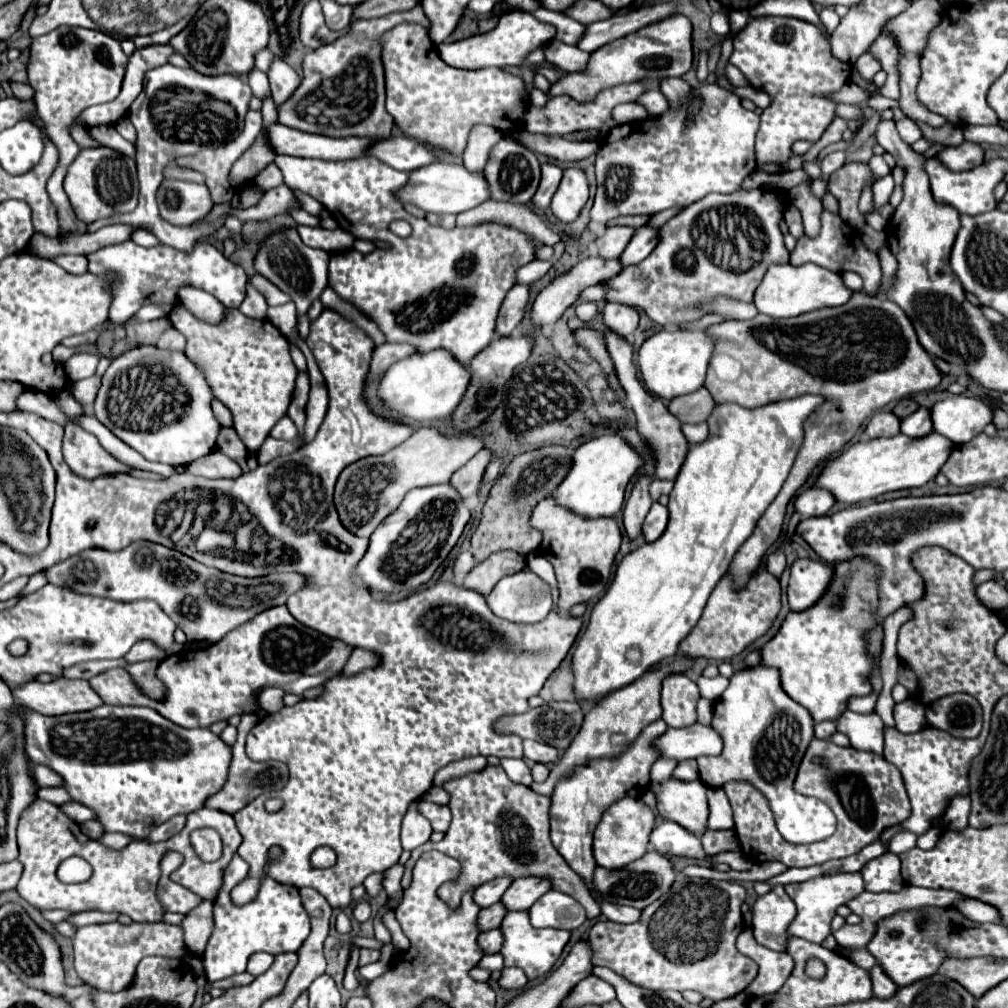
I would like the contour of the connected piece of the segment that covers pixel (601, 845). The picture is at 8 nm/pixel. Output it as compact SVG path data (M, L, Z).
M625 797L617 803L613 803L599 821L593 837L593 855L597 859L597 865L605 869L619 869L627 863L639 859L647 847L649 847L649 835L655 827L655 813L635 797Z

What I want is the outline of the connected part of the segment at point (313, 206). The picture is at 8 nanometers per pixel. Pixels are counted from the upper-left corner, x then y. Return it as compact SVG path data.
M292 189L292 191L295 197L299 199L302 208L308 213L311 213L312 215L318 215L324 209L322 205L311 196L299 191L298 189Z

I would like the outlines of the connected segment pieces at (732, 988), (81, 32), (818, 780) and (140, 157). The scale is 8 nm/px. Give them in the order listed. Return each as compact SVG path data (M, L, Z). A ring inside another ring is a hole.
M675 881L667 895L661 895L655 903L643 909L639 921L631 925L615 923L615 921L597 921L589 931L589 941L595 951L595 965L603 965L623 975L631 983L639 987L647 987L651 991L685 991L693 989L701 993L705 999L729 999L737 993L745 991L747 985L757 975L757 963L749 957L741 955L735 949L735 937L741 933L743 915L741 905L745 901L745 889L737 883L729 881Z
M57 27L55 31L35 37L31 43L31 57L27 65L29 83L35 89L35 107L41 119L45 121L45 131L49 139L59 149L59 163L47 181L47 193L57 209L57 219L61 225L61 235L85 233L85 223L79 223L71 211L67 193L63 191L63 179L67 167L77 157L79 147L69 135L69 127L75 125L77 115L97 103L113 101L119 95L121 81L127 67L127 55L123 53L117 39L103 31L81 29L81 27Z
M829 739L811 741L795 779L797 793L819 797L835 811L837 831L829 839L809 845L791 845L777 831L767 799L763 799L763 795L759 795L751 783L725 783L723 789L733 807L741 851L753 863L781 861L787 867L809 867L829 859L849 857L855 851L861 851L865 845L877 841L883 827L897 825L911 815L909 797L895 765L887 763L881 755L857 751L853 747L839 747Z
M165 63L161 67L155 67L147 71L145 75L145 93L147 99L141 105L141 111L129 115L131 123L137 129L137 171L139 171L139 205L129 215L113 217L115 223L127 223L133 227L141 227L149 233L153 233L161 243L171 245L181 251L189 251L193 243L199 237L209 237L221 227L221 221L215 223L203 223L203 225L191 225L191 227L175 227L167 223L157 209L155 193L157 187L163 181L163 167L171 163L171 159L179 155L195 155L207 145L215 143L227 143L235 139L245 125L245 115L249 111L249 99L253 97L251 87L245 83L245 79L237 75L219 75L219 77L203 77L193 69L181 69L171 63ZM223 101L227 103L227 111L221 109L221 113L215 109L215 105Z

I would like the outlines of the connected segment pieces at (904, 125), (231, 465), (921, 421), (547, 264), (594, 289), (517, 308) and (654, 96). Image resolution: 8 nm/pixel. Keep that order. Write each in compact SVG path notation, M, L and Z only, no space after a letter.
M901 119L901 121L897 121L897 131L899 131L899 135L903 137L903 141L905 143L915 143L915 141L919 141L921 137L923 137L923 131L919 129L919 125L915 123L915 121L911 121L911 119Z
M213 451L211 455L197 459L195 463L189 463L187 471L191 475L199 475L199 477L207 477L207 479L223 479L223 477L241 475L241 467L235 461L231 461L229 457L221 455L219 451Z
M919 407L915 413L911 413L909 417L905 417L901 421L901 433L917 439L923 435L931 433L931 419L929 419L929 409L927 407Z
M531 261L523 267L519 267L519 271L515 273L515 283L533 283L537 279L541 279L549 269L551 269L551 261Z
M601 284L590 286L581 293L580 297L582 300L598 302L605 299L605 289Z
M515 285L507 293L507 297L505 297L503 305L501 305L499 317L497 317L497 327L495 327L495 333L499 337L513 335L515 327L519 325L519 321L525 315L527 301L529 301L529 287L527 285Z
M647 89L645 95L641 95L641 97L637 99L637 103L641 103L641 105L649 111L649 115L661 115L661 113L665 113L667 107L669 107L665 95L663 95L659 89Z

